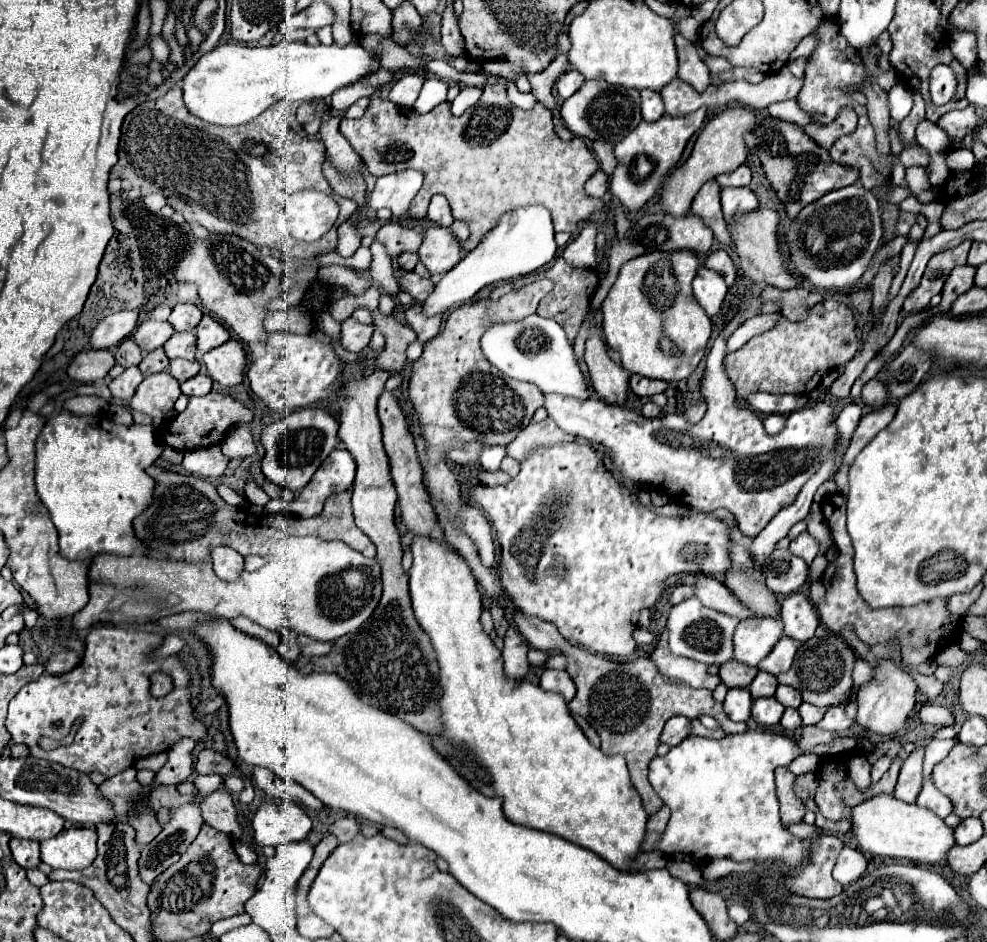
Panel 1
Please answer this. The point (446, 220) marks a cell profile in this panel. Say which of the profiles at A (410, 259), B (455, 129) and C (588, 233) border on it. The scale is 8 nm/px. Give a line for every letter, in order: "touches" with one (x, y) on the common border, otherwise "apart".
A: apart
B: touches (448, 203)
C: apart

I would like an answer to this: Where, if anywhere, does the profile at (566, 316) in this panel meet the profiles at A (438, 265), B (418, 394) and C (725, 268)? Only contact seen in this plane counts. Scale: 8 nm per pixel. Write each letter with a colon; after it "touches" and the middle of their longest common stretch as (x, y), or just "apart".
A: apart
B: touches (547, 293)
C: apart

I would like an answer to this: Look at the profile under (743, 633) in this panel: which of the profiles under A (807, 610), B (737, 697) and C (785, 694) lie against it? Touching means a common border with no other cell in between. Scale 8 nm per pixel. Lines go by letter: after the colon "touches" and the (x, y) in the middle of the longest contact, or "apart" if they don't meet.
A: touches (782, 625)
B: apart
C: apart

